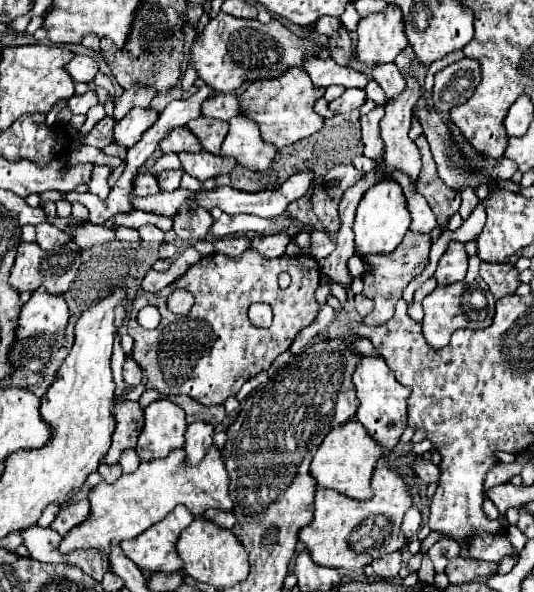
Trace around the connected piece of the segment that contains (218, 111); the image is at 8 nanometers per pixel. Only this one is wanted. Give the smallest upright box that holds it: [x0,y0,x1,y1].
[202,93,238,121]

